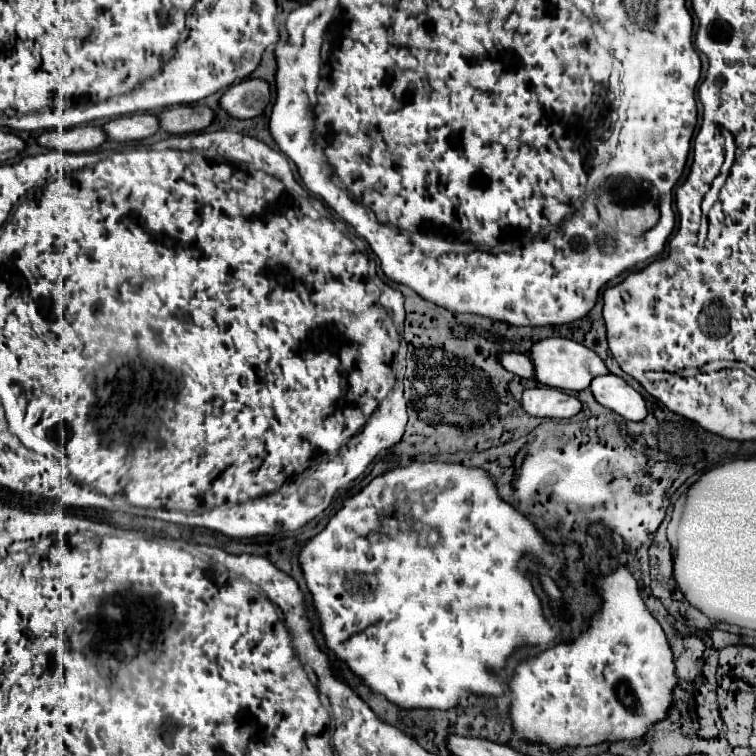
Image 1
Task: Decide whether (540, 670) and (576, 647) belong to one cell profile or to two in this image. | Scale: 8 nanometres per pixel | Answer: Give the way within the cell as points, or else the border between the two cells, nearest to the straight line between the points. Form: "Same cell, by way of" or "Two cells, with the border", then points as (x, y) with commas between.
Same cell, by way of (554, 675), (557, 662), (567, 660)

